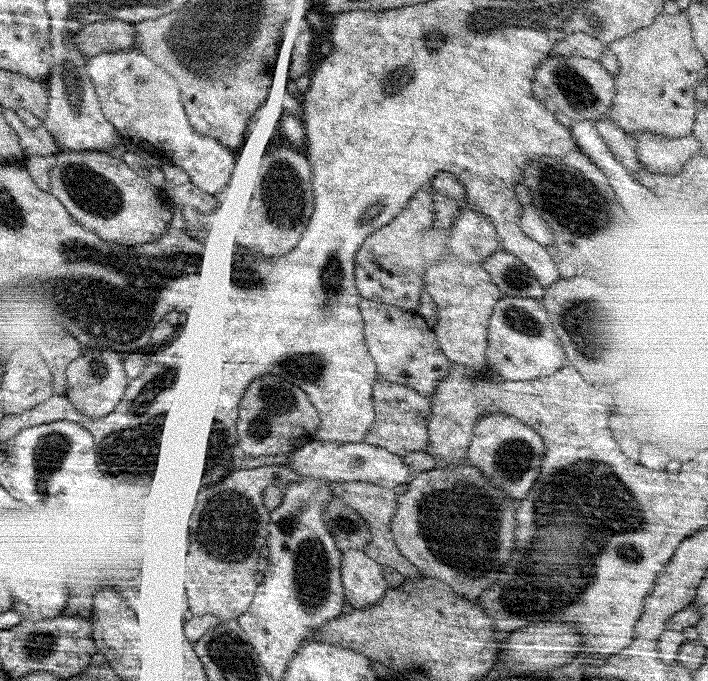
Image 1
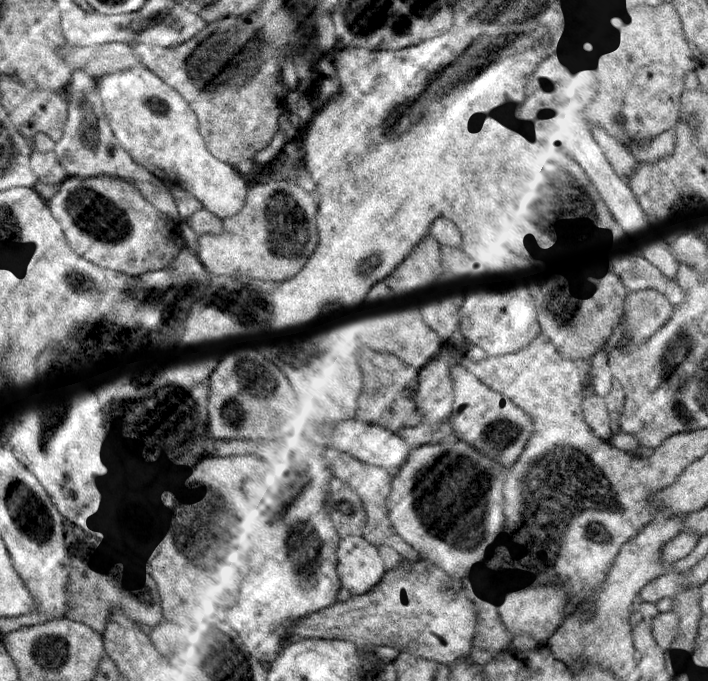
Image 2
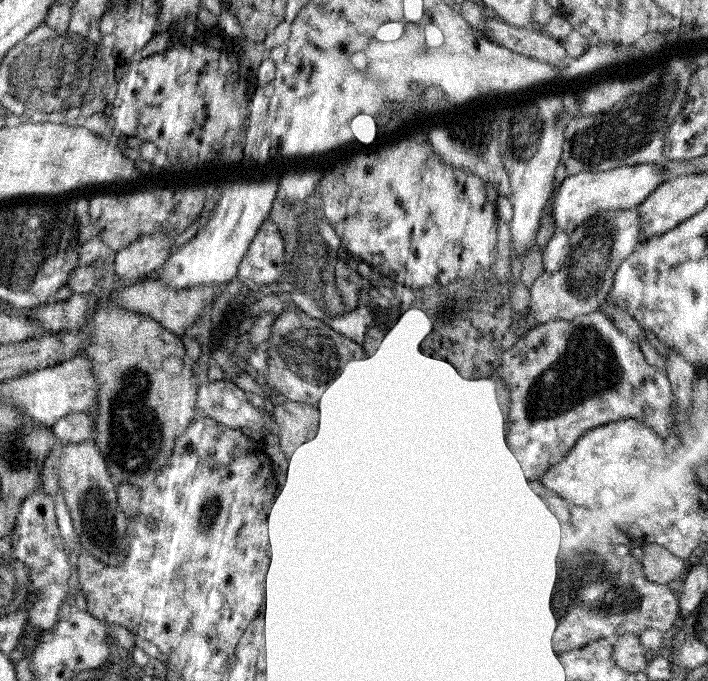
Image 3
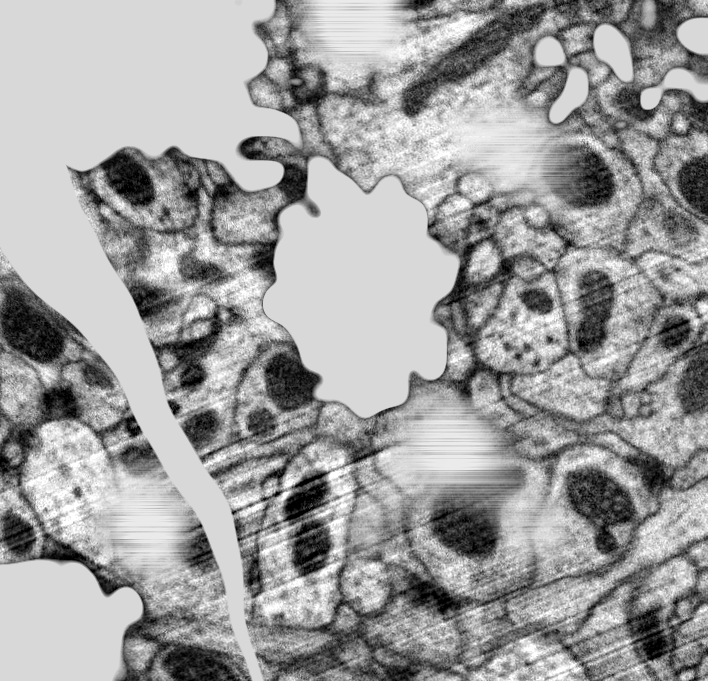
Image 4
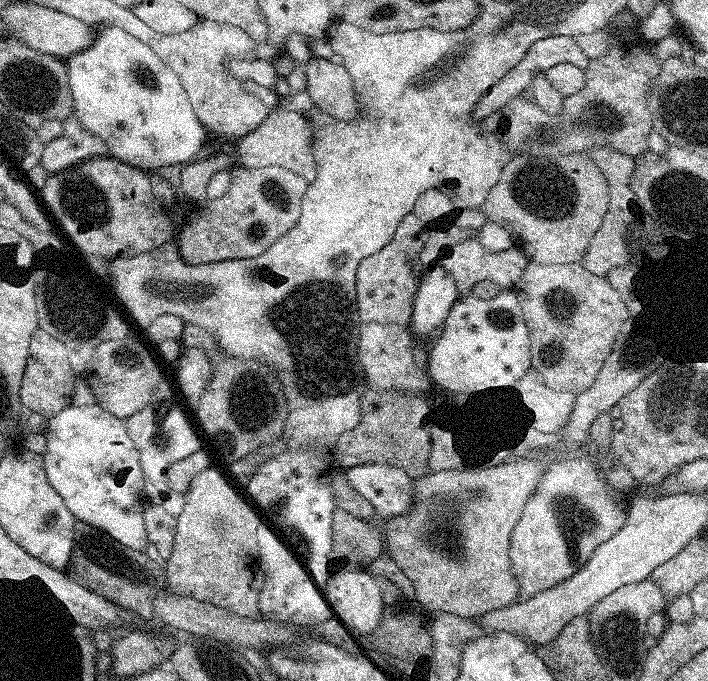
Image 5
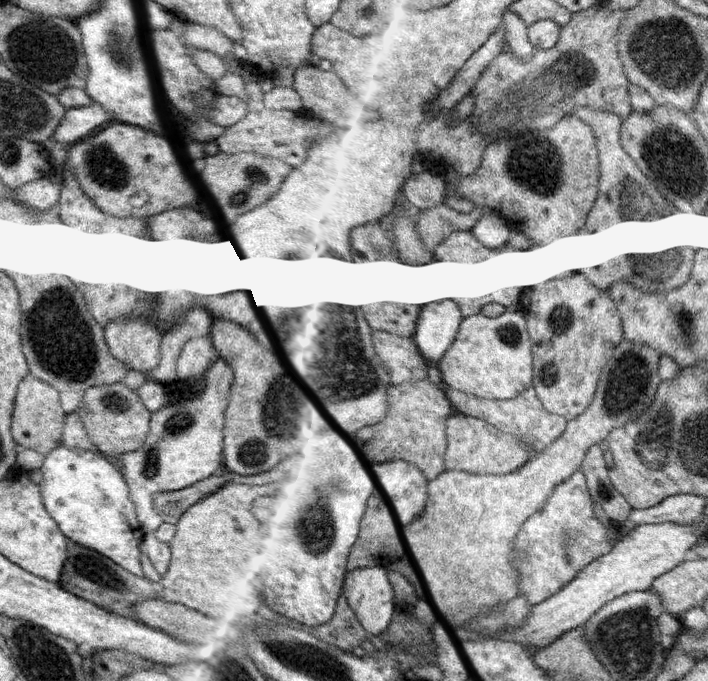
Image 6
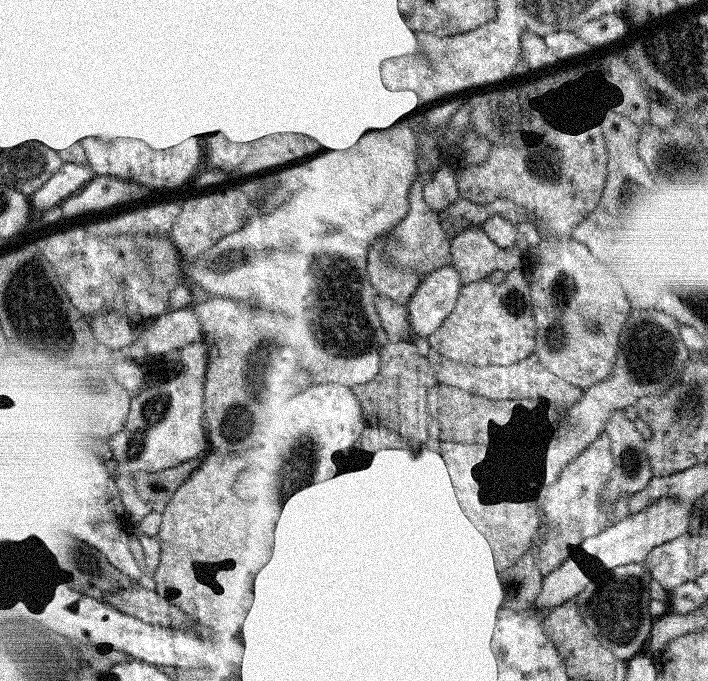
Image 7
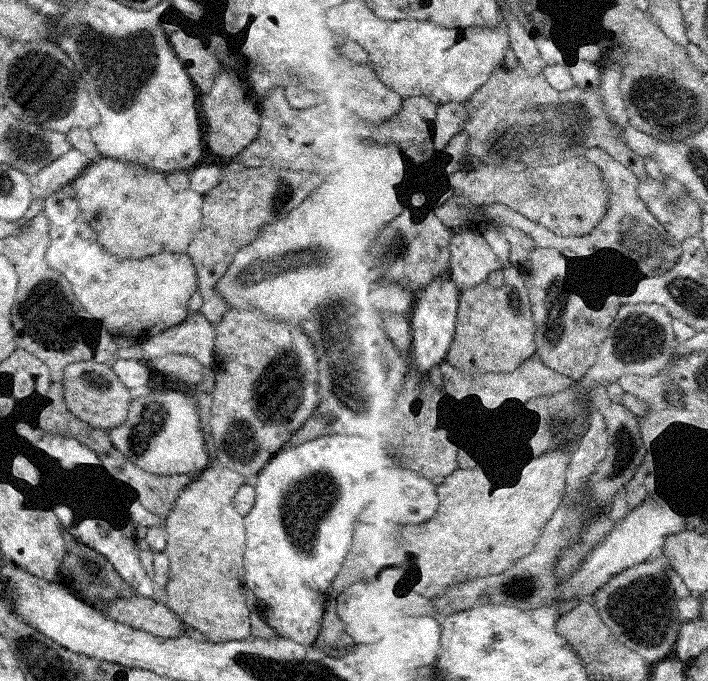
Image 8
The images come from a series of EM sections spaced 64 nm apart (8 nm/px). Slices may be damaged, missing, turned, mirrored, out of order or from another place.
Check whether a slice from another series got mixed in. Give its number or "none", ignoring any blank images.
3

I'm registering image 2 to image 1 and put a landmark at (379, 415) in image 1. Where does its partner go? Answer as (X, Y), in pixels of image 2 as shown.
(365, 389)

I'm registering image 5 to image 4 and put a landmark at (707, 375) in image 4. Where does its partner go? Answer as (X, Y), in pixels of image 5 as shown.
(676, 389)

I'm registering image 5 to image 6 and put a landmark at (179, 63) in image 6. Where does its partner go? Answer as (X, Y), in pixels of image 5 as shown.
(201, 63)

